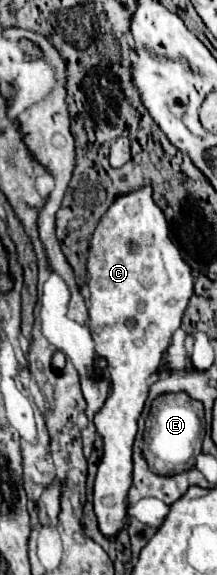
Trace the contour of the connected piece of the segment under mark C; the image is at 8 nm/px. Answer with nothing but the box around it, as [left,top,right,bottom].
[88,186,194,540]

